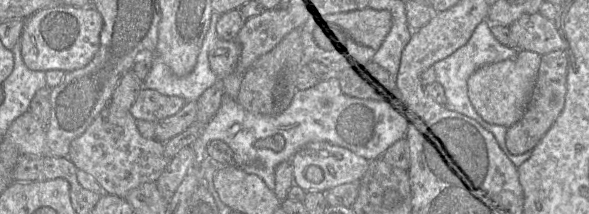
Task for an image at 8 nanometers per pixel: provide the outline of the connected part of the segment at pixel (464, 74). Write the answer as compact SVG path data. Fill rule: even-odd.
M487 19L480 22L465 45L457 49L448 57L441 59L434 64L436 71L436 80L441 83L445 90L447 105L453 110L457 110L469 117L474 118L487 130L492 132L500 147L509 156L515 166L519 167L520 164L522 164L531 156L532 150L521 153L521 156L518 157L515 157L513 154L511 154L504 145L504 142L506 142L505 136L507 127L501 124L490 123L485 120L474 108L468 95L467 81L476 70L485 65L515 58L520 51L519 48L512 48L500 43L491 32L490 23L491 22Z

